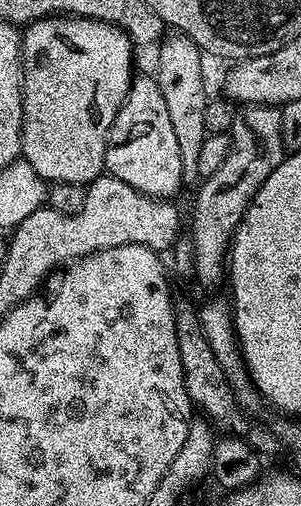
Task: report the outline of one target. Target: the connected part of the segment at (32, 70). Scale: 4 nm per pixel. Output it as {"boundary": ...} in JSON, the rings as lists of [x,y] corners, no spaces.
{"boundary":[[[52,17],[39,19],[35,23],[26,24],[22,32],[23,40],[23,150],[22,158],[36,170],[43,180],[52,184],[80,184],[92,183],[97,176],[104,174],[105,149],[107,148],[107,134],[111,132],[113,121],[127,99],[131,88],[133,70],[131,71],[131,50],[133,44],[129,36],[119,27],[103,23],[100,19],[76,19],[74,17]]]}

